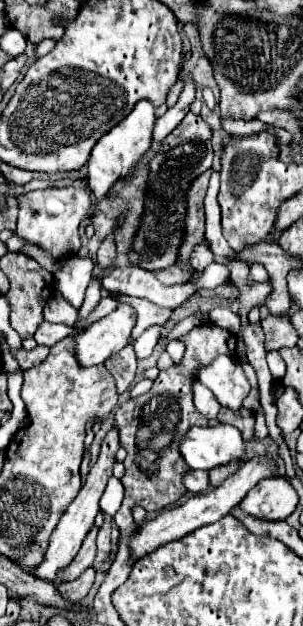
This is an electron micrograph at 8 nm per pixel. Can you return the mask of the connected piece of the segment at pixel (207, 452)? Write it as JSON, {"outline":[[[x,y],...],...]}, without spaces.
{"outline":[[[229,424],[217,426],[193,426],[183,442],[179,442],[179,454],[193,470],[211,470],[231,460],[241,460],[245,454],[245,442],[241,432]]]}

